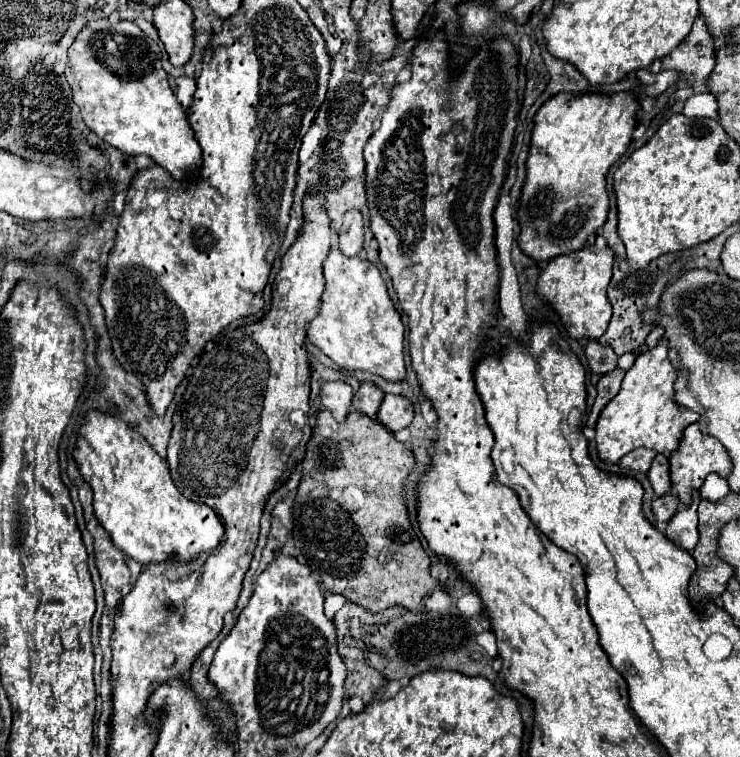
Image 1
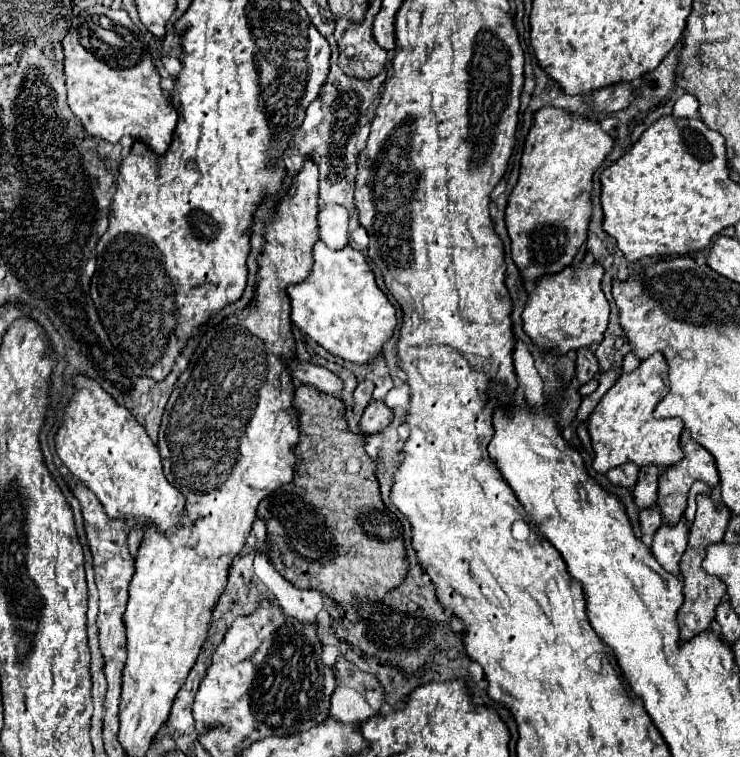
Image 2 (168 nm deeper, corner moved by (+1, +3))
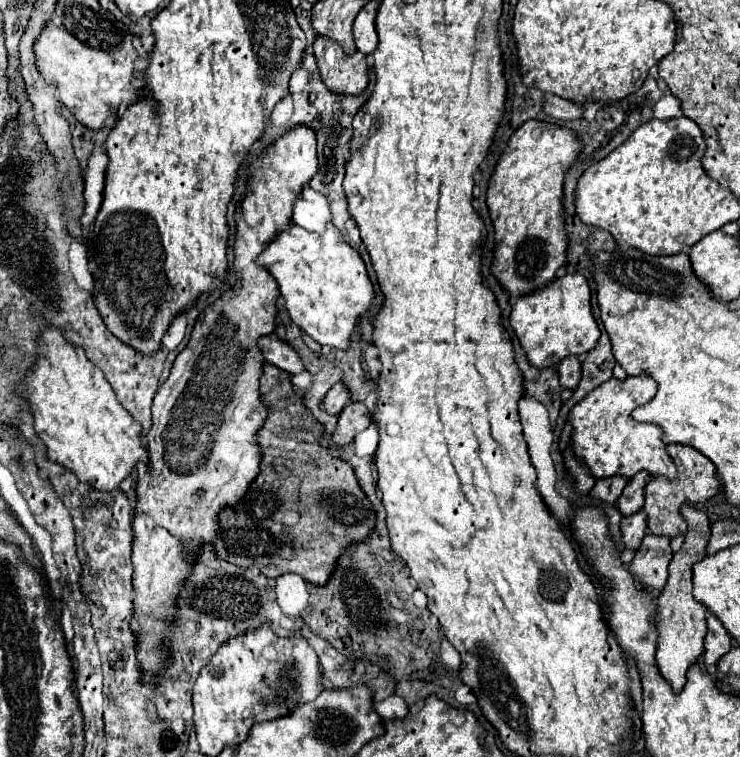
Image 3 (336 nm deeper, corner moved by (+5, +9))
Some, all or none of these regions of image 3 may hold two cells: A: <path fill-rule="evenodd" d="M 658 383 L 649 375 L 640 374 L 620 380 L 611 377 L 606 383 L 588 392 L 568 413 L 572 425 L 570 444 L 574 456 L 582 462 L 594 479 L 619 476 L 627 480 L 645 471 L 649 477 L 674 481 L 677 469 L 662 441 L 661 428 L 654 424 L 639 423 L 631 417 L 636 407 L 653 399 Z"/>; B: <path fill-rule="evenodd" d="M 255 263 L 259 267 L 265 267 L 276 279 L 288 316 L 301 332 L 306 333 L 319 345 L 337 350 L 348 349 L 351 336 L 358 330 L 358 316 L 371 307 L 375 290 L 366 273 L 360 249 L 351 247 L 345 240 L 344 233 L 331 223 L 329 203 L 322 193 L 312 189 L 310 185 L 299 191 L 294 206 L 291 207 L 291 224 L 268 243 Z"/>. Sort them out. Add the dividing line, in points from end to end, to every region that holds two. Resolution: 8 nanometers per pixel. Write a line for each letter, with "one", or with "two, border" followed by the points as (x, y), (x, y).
A: one
B: two, border (291, 222), (318, 233), (323, 230), (328, 222), (330, 223)

